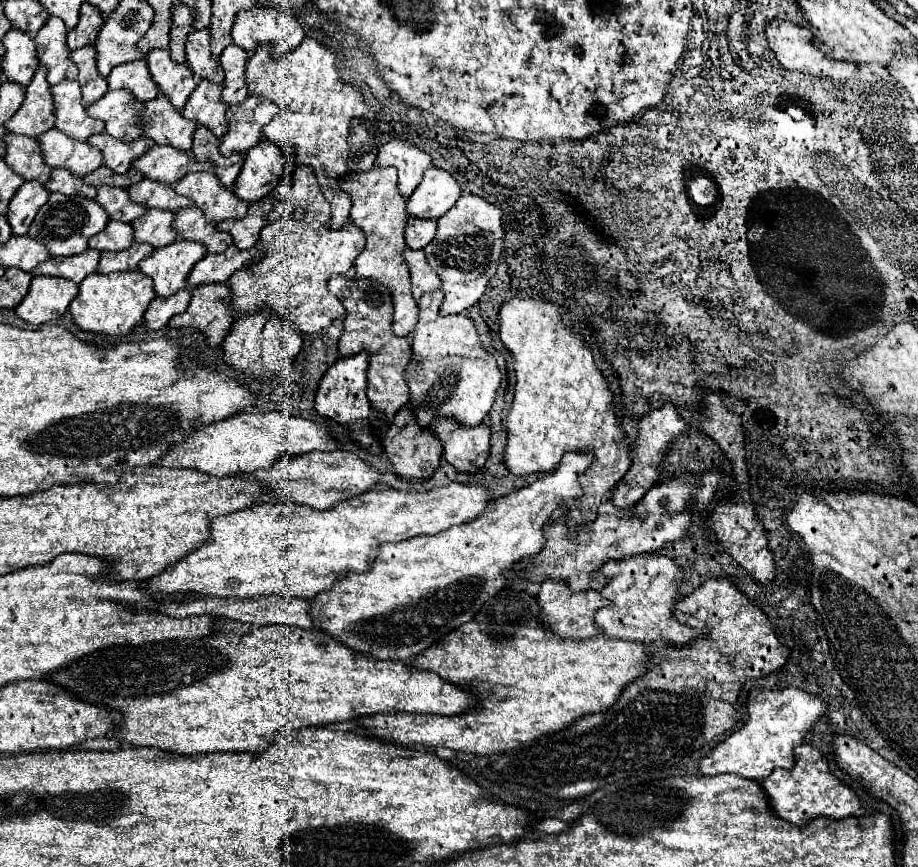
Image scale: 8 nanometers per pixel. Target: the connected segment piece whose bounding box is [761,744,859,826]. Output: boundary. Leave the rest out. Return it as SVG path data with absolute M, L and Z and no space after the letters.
M807 744L795 748L795 768L771 772L771 776L761 782L761 788L769 798L769 808L773 810L773 814L797 826L805 826L809 820L819 816L841 820L851 816L859 808L859 798L855 796L855 792L839 782L829 772L829 764L825 762L825 758Z

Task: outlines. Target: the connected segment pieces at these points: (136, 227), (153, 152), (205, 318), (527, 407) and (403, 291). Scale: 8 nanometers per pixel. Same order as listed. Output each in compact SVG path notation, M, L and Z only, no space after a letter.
M147 210L139 220L133 220L133 240L139 244L151 244L153 248L163 248L177 240L171 226L173 212L167 210Z
M153 146L143 156L131 164L131 168L139 170L145 178L161 182L161 184L175 184L189 172L205 172L211 170L211 162L195 162L187 152L181 152L173 146Z
M203 284L197 286L183 314L171 318L171 328L195 328L207 336L211 348L221 346L235 320L231 308L231 292L227 284Z
M513 298L507 304L503 304L499 312L499 338L503 346L513 356L515 366L515 398L513 406L505 420L507 430L507 444L505 444L505 466L515 476L527 476L537 472L553 472L567 452L591 452L593 464L587 468L587 474L583 474L583 496L575 500L569 506L569 514L565 516L569 530L573 532L577 526L593 522L597 518L597 508L601 504L601 498L605 492L609 492L629 470L631 466L631 452L629 446L623 444L625 434L619 428L619 418L613 412L613 394L603 378L603 374L597 370L589 346L579 340L579 336L573 334L571 328L567 328L561 322L561 312L555 304L541 300L541 298Z
M373 166L367 174L360 170L353 170L349 174L343 174L333 182L331 178L325 178L323 174L317 176L321 182L323 192L339 192L337 188L345 190L353 202L351 208L351 222L363 230L367 242L365 250L355 260L355 280L369 278L383 286L387 286L393 294L393 334L395 336L409 336L417 324L417 302L411 296L411 280L409 280L409 268L403 260L401 252L405 250L405 238L403 230L407 224L407 200L401 198L397 190L397 170L395 168L379 168Z

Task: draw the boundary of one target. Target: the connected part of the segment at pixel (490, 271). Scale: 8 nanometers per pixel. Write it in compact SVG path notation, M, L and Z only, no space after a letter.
M463 194L451 212L445 212L437 220L437 232L431 244L423 248L429 266L441 276L441 290L445 294L443 304L439 308L441 316L461 314L471 308L481 296L487 282L493 278L499 258L501 258L501 242L503 242L503 224L501 210L493 204L485 202L479 196Z

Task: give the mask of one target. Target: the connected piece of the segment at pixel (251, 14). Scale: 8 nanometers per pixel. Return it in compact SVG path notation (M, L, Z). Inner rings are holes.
M253 8L237 14L231 36L233 42L247 52L253 52L261 44L269 44L275 50L271 56L279 58L289 48L293 48L293 42L297 48L303 42L305 34L293 16L271 8Z

